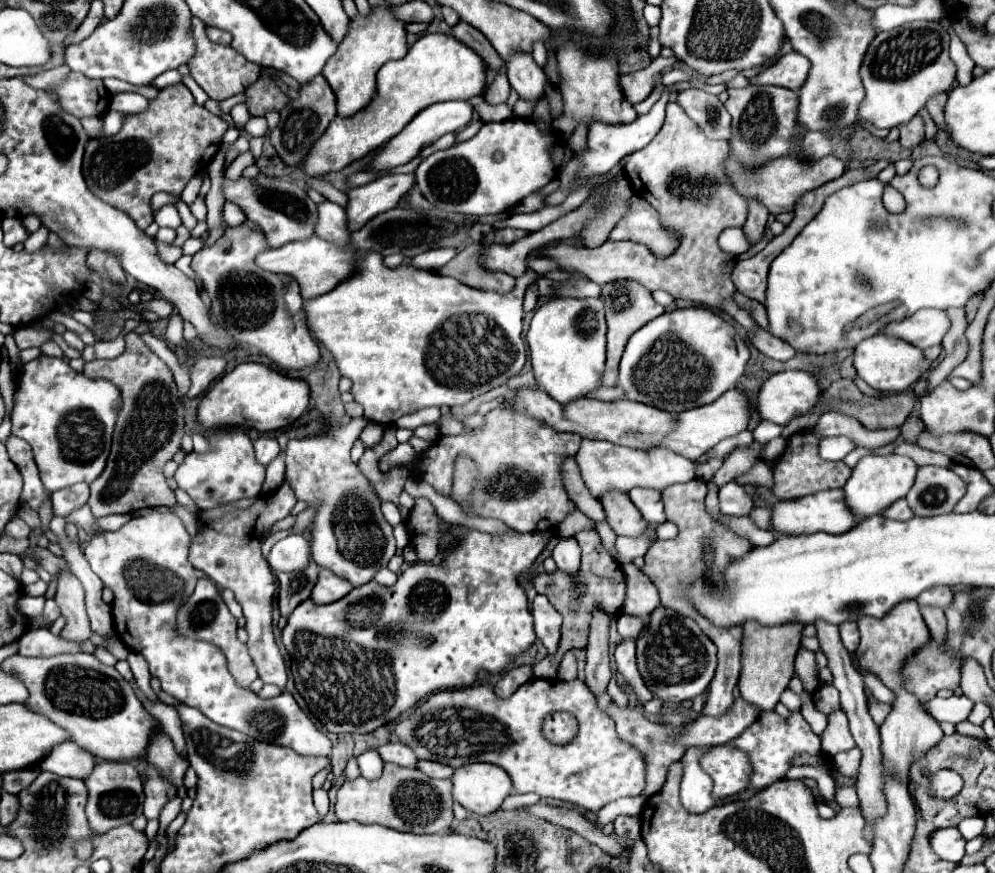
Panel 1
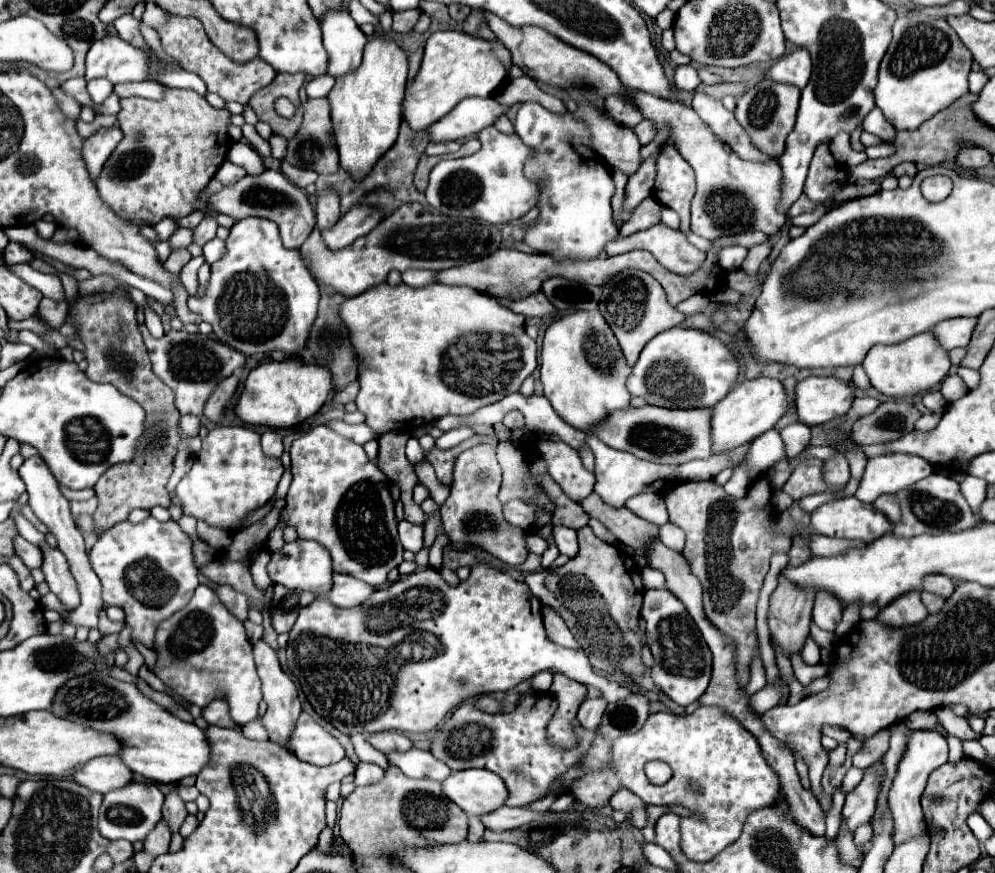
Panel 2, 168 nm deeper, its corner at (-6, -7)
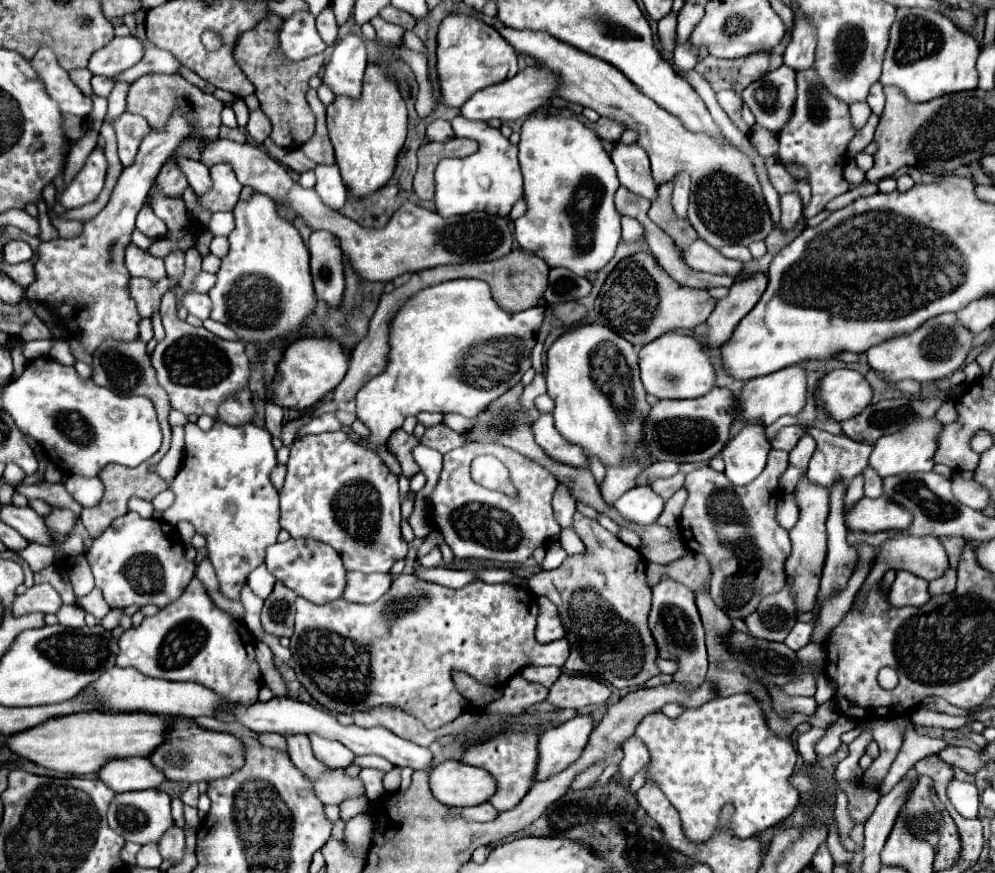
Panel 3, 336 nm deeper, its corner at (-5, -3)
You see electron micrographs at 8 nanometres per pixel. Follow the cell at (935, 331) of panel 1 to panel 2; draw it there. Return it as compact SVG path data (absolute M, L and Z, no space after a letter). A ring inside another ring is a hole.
M958 317L958 319L946 319L940 321L938 325L934 325L934 329L930 329L936 337L938 343L944 349L954 349L954 347L966 347L974 329L974 321L976 317Z

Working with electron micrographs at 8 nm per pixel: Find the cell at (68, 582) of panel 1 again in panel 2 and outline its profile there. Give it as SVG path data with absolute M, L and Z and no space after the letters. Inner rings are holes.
M44 543L40 549L44 555L42 571L44 571L50 591L60 599L60 603L68 611L76 609L80 605L80 593L78 593L78 583L74 581L74 577L70 573L66 557L62 555L62 551L48 547L48 543Z

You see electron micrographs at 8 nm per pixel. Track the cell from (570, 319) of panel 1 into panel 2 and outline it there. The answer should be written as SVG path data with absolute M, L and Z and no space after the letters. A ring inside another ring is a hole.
M576 311L548 325L542 341L542 351L540 351L540 381L544 387L544 395L552 403L554 411L568 425L588 433L588 429L594 423L602 421L610 411L626 409L630 401L630 393L626 391L628 375L630 375L630 367L624 361L620 345L598 311Z

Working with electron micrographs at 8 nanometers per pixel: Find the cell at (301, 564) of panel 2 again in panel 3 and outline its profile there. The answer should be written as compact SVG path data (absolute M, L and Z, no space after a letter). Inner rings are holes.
M289 539L285 543L275 543L267 549L265 565L267 565L269 573L273 573L277 577L277 581L281 581L285 587L293 589L299 597L313 601L315 605L323 605L323 603L343 597L347 569L343 567L341 555L321 541Z

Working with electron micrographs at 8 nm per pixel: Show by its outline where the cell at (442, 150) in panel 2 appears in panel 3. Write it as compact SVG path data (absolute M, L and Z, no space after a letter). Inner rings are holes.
M435 119L435 121L429 123L429 127L427 127L427 137L429 137L431 141L439 141L439 143L443 143L443 141L453 139L455 133L453 133L453 127L451 127L449 121Z

